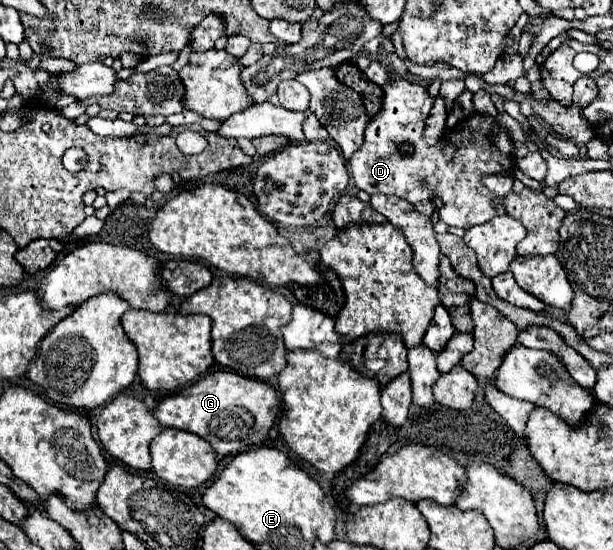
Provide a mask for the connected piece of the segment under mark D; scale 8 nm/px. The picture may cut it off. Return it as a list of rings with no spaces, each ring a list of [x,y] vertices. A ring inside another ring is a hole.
[[[396,73],[394,81],[384,85],[384,101],[380,113],[368,123],[364,145],[350,157],[350,175],[358,189],[366,193],[384,193],[396,195],[410,203],[426,201],[440,197],[444,207],[440,209],[440,221],[446,225],[470,229],[474,225],[486,223],[496,215],[494,195],[480,183],[482,175],[498,175],[512,169],[512,141],[504,129],[500,129],[500,139],[496,135],[482,135],[478,131],[464,133],[456,129],[450,133],[450,143],[456,145],[456,155],[448,161],[442,155],[444,141],[438,141],[434,147],[424,143],[424,121],[434,105],[434,99],[428,95],[426,87],[414,85]],[[410,141],[414,145],[412,155],[400,155],[400,143]]]

